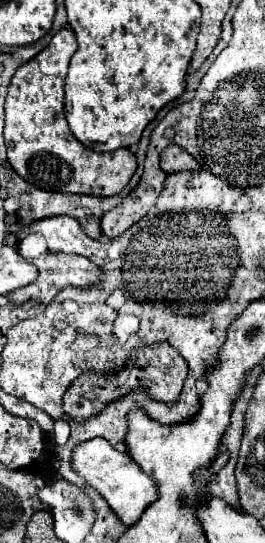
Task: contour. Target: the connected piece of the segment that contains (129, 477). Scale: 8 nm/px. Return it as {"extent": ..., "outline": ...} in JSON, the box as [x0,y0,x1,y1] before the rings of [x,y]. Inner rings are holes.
{"extent":[72,437,160,527],"outline":[[[96,437],[86,443],[80,443],[74,449],[72,465],[74,471],[84,477],[88,485],[100,491],[100,495],[106,499],[106,503],[114,509],[114,513],[122,519],[126,527],[132,527],[142,517],[142,513],[156,501],[156,497],[160,497],[156,481],[152,481],[152,477],[148,477],[140,467],[136,467],[136,463],[132,463],[132,457],[114,449],[106,439]]]}

